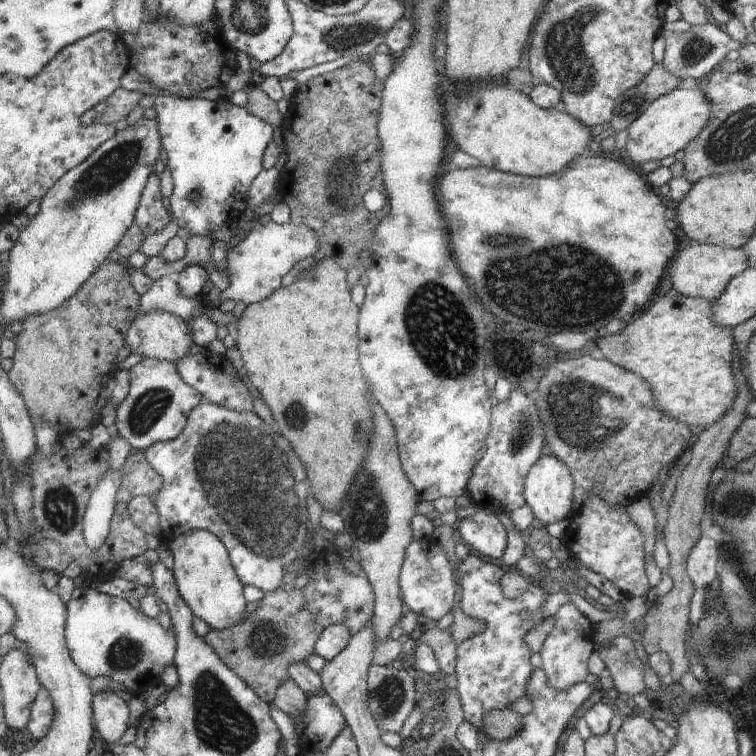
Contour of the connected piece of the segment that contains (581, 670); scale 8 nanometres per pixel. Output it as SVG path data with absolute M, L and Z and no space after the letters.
M573 603L560 607L554 616L556 616L554 628L539 652L543 662L541 669L545 672L551 687L564 690L586 680L589 673L588 659L596 647L594 643L596 626L580 613Z

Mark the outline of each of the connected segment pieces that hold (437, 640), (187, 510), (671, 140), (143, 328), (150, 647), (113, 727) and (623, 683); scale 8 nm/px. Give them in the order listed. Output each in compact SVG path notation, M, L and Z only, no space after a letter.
M437 626L432 627L425 633L422 633L422 635L415 640L415 644L416 646L431 644L433 650L436 652L435 657L436 660L438 660L440 671L445 675L454 674L457 653L449 628L441 631L437 629Z
M202 401L194 410L190 411L185 427L182 432L172 440L162 441L150 445L146 450L142 451L146 454L146 460L149 465L163 478L163 485L160 491L153 498L155 507L159 514L161 538L171 539L178 535L185 535L192 531L208 531L214 534L216 538L226 547L232 566L234 567L237 577L243 586L252 585L259 588L264 594L275 591L283 586L282 578L287 572L287 568L280 566L280 560L277 556L284 556L286 550L294 544L298 530L308 530L310 519L310 507L315 505L315 498L309 493L309 485L307 474L301 460L294 454L294 450L290 448L288 440L284 440L282 436L278 436L280 432L271 425L265 424L264 421L252 411L239 413L231 411L227 408L206 403Z
M692 83L686 89L676 88L651 102L630 124L629 138L623 149L624 156L630 156L636 164L642 165L650 160L661 160L674 155L700 134L710 117L711 102L702 90L701 83Z
M154 311L144 316L136 316L129 326L124 347L132 354L138 354L144 359L156 359L177 363L185 356L190 355L190 347L193 345L191 336L188 334L187 322L179 315L173 315L166 311Z
M92 588L75 589L67 608L65 639L72 662L89 679L108 676L132 695L143 696L148 685L159 681L168 666L174 665L176 639L154 617L136 610L126 599Z
M108 688L93 696L93 726L108 745L118 743L129 728L128 705Z
M625 635L620 636L620 640L606 642L605 646L596 650L598 656L604 661L608 674L612 676L615 689L622 697L633 697L635 694L647 693L647 687L644 684L643 664L636 655L635 647L632 646L632 640L628 640Z

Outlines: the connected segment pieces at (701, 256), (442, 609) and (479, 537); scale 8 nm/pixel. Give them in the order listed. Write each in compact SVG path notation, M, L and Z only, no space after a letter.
M692 242L692 246L677 252L668 266L668 271L672 275L671 282L676 291L692 298L716 301L722 296L728 283L748 267L750 267L749 260L743 248Z
M430 537L412 539L406 547L399 572L400 594L404 605L419 616L433 618L438 622L453 610L456 582L452 566L439 542Z
M480 508L473 516L460 520L457 527L465 544L484 556L499 560L507 547L507 532L498 515L487 508Z

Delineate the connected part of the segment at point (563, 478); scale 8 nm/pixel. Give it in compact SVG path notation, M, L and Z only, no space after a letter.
M553 454L541 456L538 462L530 467L525 480L524 498L538 525L546 527L566 519L568 512L574 508L575 497L577 495L569 468Z

